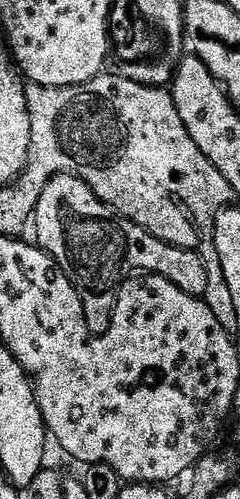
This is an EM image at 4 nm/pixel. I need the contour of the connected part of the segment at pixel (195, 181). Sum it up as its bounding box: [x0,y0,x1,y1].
[24,72,216,250]

